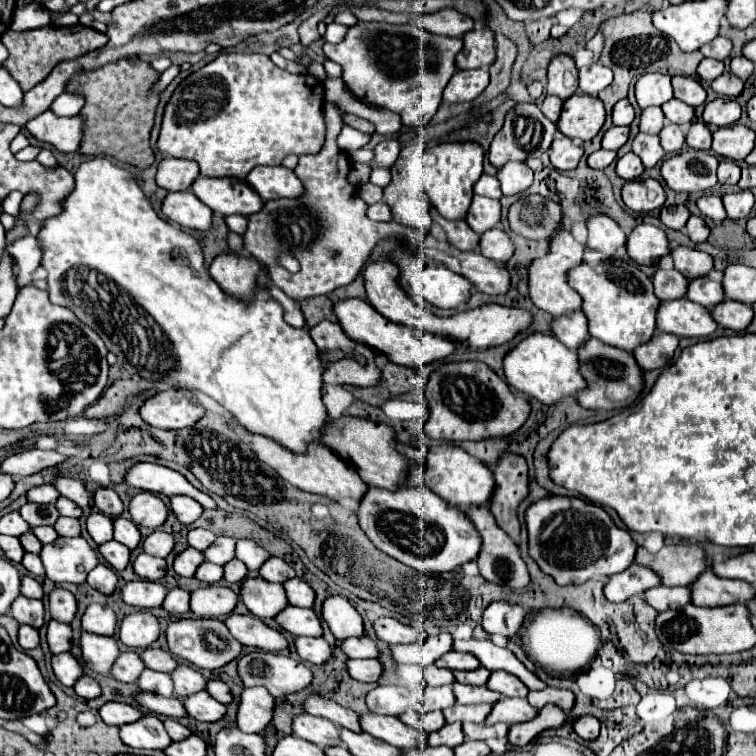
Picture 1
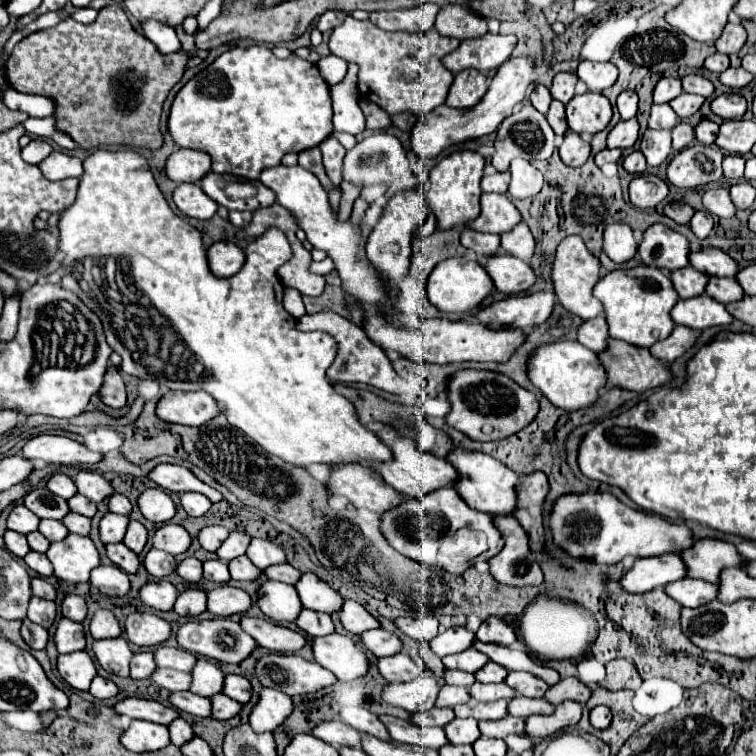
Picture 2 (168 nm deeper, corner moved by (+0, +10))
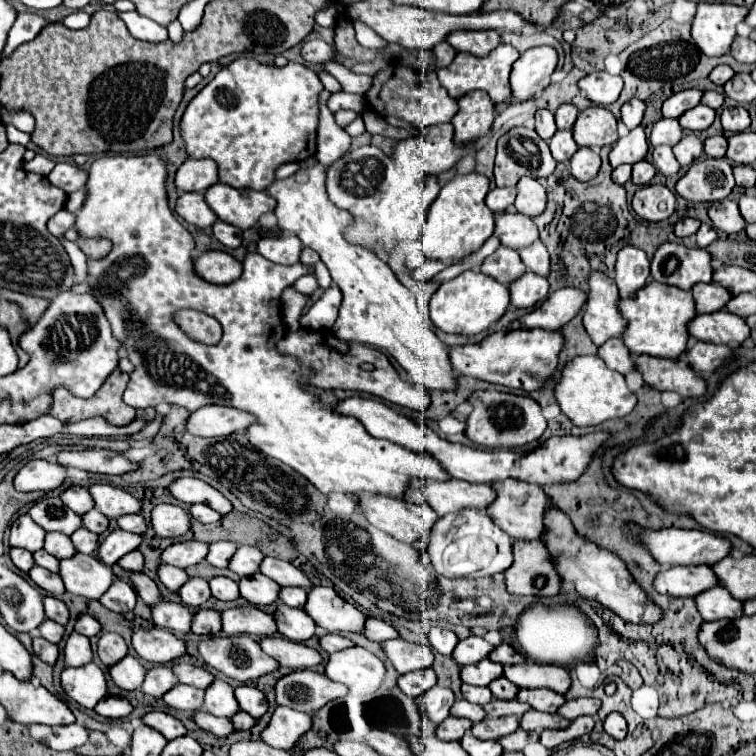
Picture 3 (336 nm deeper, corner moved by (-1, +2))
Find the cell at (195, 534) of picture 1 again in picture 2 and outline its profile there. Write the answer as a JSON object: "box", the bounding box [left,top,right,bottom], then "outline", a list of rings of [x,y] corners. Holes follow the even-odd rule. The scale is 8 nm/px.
{"box":[198,525,230,551],"outline":[[[210,525],[210,527],[204,527],[198,533],[198,541],[206,551],[216,551],[218,545],[228,537],[228,533],[230,531],[226,527],[222,527],[222,525]]]}

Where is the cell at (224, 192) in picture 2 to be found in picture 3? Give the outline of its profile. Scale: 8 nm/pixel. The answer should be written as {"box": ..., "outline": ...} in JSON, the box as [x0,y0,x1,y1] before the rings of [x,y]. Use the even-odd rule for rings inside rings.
{"box":[205,183,277,231],"outline":[[[225,183],[211,185],[205,191],[205,201],[221,221],[241,231],[255,227],[259,217],[273,211],[277,205],[277,201],[267,191],[235,189]]]}

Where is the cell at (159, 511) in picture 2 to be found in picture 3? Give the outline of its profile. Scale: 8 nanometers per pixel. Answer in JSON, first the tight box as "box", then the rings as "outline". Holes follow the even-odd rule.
{"box":[151,505,191,539],"outline":[[[157,505],[151,513],[151,525],[159,537],[177,539],[191,529],[191,517],[177,505]]]}

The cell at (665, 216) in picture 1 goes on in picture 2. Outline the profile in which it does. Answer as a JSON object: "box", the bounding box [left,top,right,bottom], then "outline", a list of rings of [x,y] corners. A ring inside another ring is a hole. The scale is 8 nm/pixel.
{"box":[664,201,694,225],"outline":[[[674,201],[674,203],[666,203],[664,215],[674,219],[680,225],[686,225],[690,221],[690,217],[694,215],[694,209],[686,201]]]}

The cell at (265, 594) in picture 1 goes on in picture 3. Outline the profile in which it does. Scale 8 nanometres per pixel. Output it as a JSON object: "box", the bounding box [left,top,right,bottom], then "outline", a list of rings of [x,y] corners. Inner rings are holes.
{"box":[275,603,317,643],"outline":[[[279,603],[277,607],[275,621],[277,621],[279,633],[297,643],[311,639],[317,629],[315,621],[311,621],[311,617],[303,609],[287,609],[287,605],[283,603]]]}

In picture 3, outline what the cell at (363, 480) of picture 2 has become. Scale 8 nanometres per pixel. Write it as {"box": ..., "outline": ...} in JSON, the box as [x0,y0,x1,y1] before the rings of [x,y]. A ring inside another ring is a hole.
{"box":[359,495,439,547],"outline":[[[359,495],[359,505],[365,511],[365,517],[371,525],[375,525],[377,529],[389,533],[391,537],[395,537],[397,541],[405,543],[405,545],[421,545],[427,547],[429,539],[431,539],[431,531],[433,525],[439,521],[439,515],[431,509],[429,503],[407,503],[403,499],[393,499],[393,497],[379,497],[379,495]]]}

